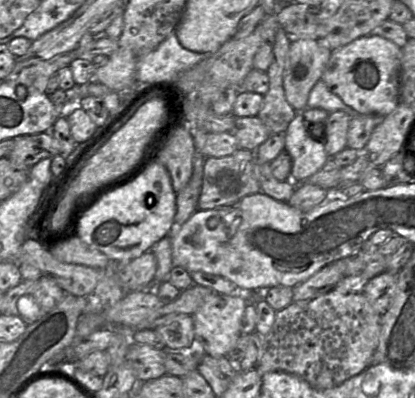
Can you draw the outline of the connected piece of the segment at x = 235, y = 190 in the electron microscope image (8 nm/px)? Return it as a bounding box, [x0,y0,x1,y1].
[198,148,261,210]

